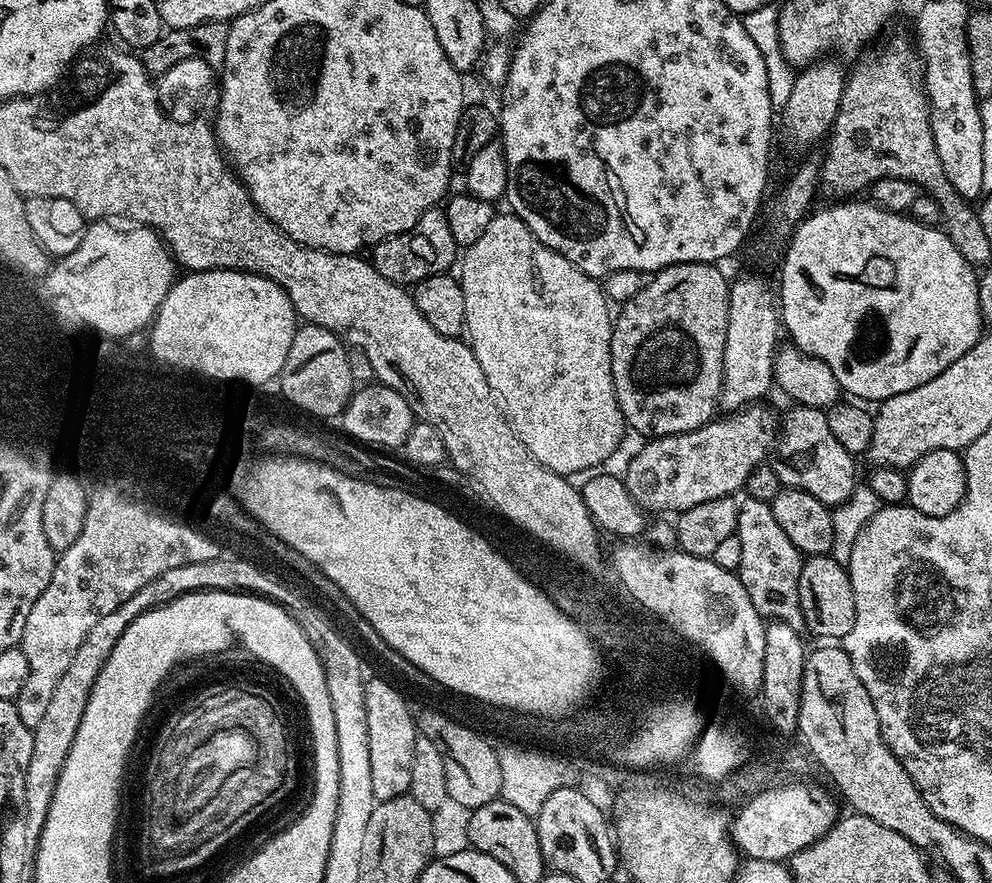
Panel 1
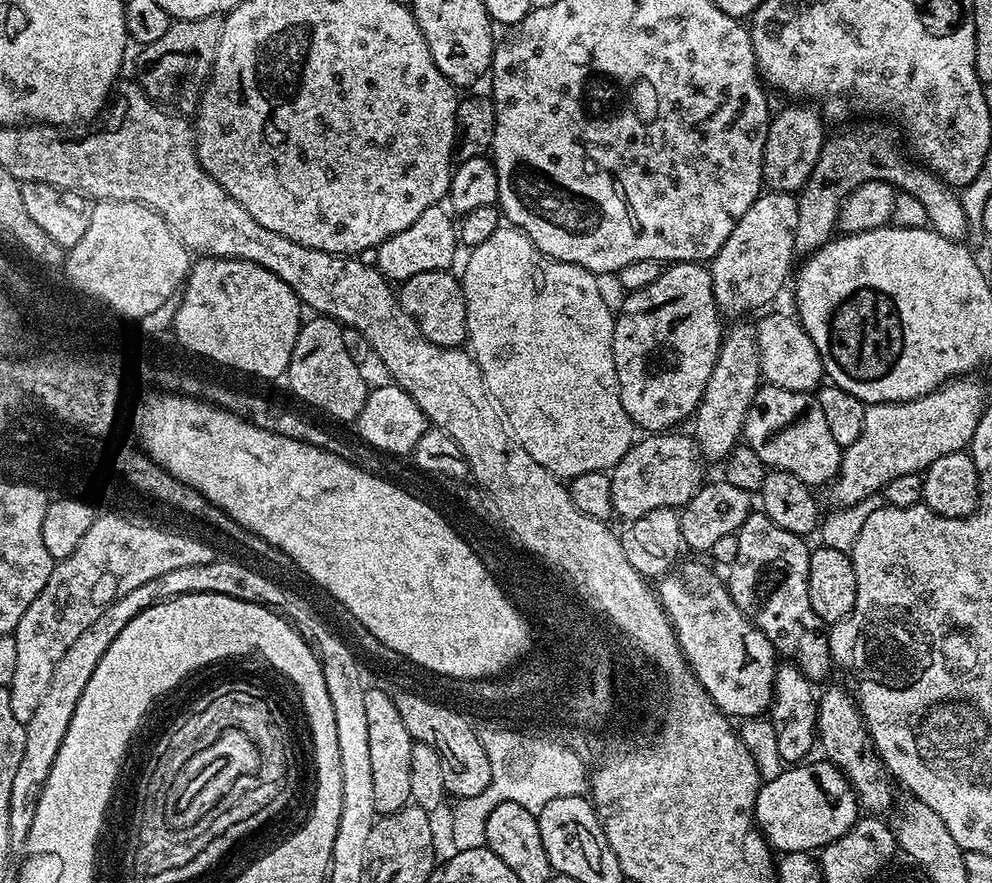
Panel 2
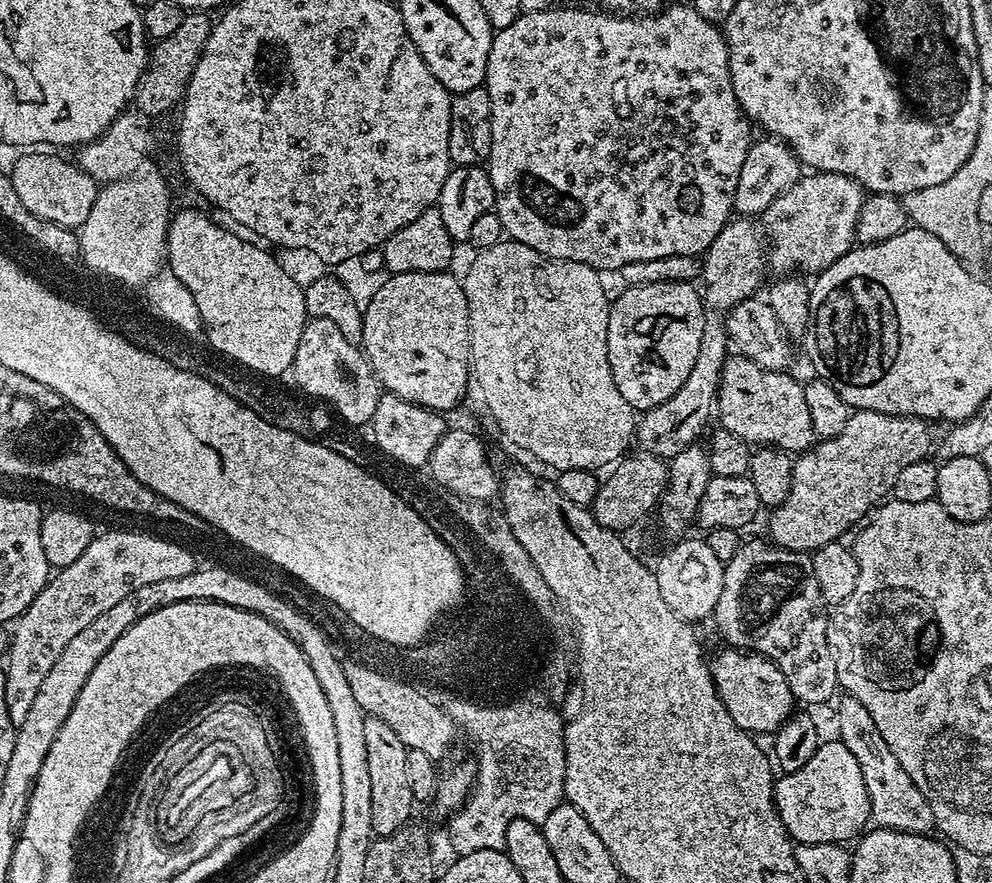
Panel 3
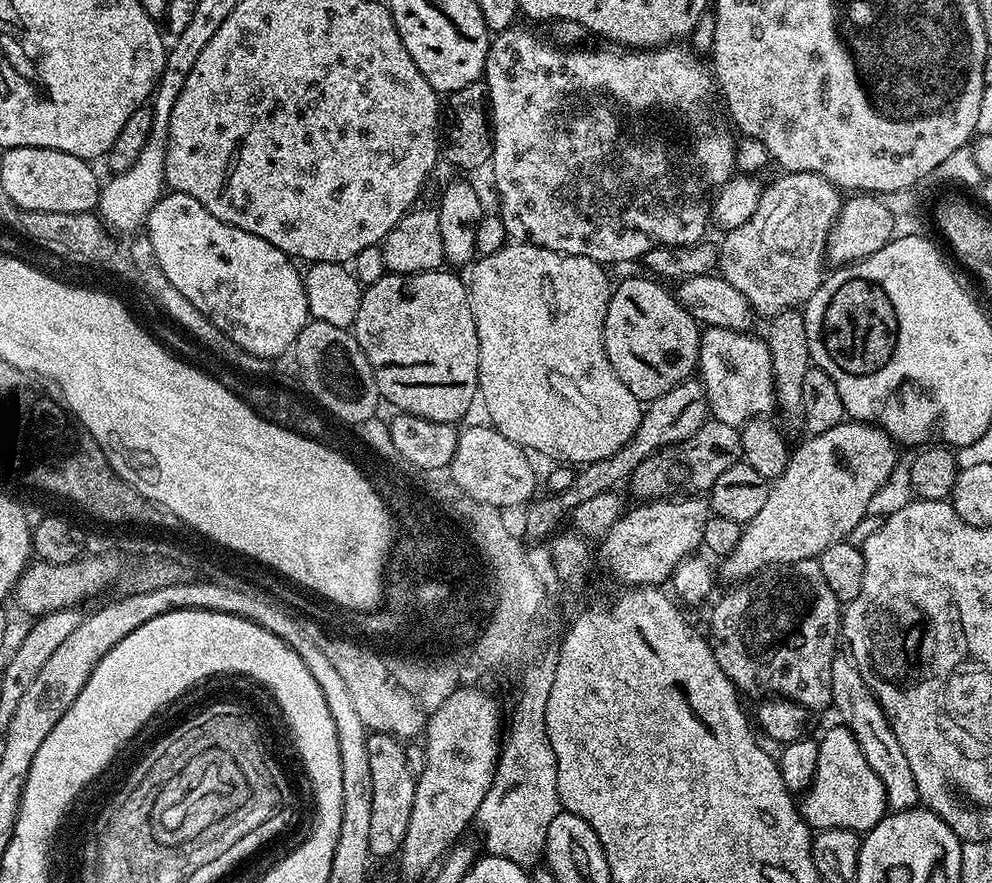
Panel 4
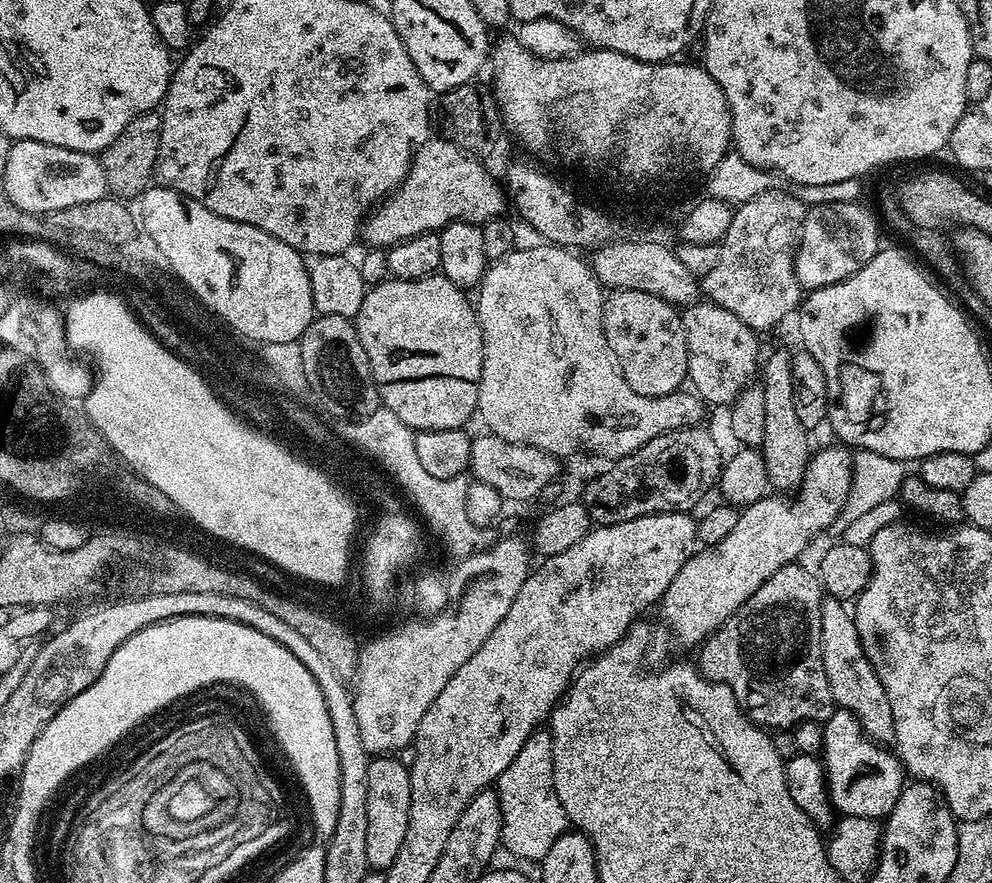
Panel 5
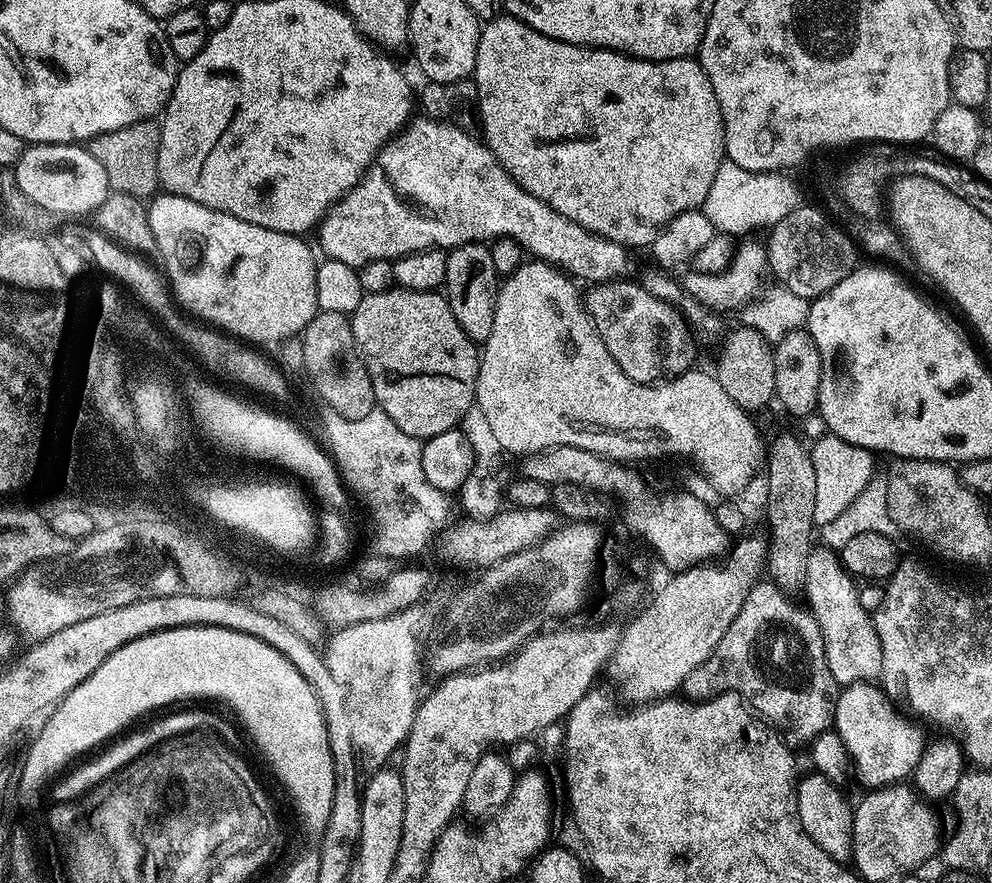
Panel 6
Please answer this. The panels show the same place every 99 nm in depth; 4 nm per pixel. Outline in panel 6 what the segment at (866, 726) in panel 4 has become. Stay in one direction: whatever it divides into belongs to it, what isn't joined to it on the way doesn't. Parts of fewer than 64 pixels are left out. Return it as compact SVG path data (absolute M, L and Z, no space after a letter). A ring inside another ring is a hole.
M814 550L808 555L808 569L803 591L808 591L807 607L818 622L824 639L826 662L837 685L849 686L876 682L884 675L882 670L882 646L878 642L876 628L872 625L869 609L860 605L856 597L853 579L840 565L839 555L831 550Z

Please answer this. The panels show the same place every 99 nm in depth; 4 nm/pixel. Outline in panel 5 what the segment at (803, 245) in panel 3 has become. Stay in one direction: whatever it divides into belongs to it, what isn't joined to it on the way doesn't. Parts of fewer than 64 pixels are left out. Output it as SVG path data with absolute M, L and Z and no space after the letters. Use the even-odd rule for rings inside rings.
M773 190L739 205L733 211L730 230L726 230L718 245L720 253L714 270L700 280L700 291L711 303L730 310L730 314L742 318L753 330L782 323L797 311L802 300L802 289L792 265L802 204L792 196Z

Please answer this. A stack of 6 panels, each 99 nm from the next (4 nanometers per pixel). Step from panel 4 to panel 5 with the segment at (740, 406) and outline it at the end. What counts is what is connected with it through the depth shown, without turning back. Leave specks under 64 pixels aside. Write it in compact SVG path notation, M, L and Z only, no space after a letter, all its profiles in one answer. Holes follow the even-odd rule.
M711 302L689 304L679 313L679 317L688 351L687 379L690 384L692 380L695 395L705 405L730 406L742 389L749 387L751 380L748 379L755 372L757 375L762 360L760 344L756 341L757 333L748 328L742 318Z

